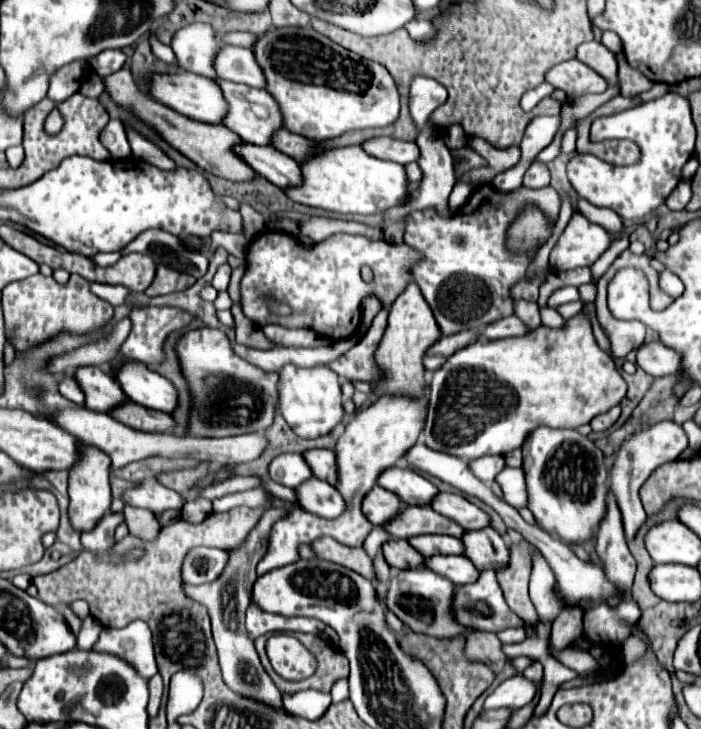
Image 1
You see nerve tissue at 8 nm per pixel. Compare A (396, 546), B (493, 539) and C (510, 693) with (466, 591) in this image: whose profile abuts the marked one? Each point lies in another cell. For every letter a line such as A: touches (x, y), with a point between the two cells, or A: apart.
A: apart
B: touches (488, 569)
C: apart

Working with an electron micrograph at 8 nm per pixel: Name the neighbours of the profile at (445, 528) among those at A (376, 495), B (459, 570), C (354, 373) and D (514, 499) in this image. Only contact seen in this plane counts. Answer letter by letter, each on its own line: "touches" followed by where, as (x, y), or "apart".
A: touches (394, 516)
B: apart
C: apart
D: apart

